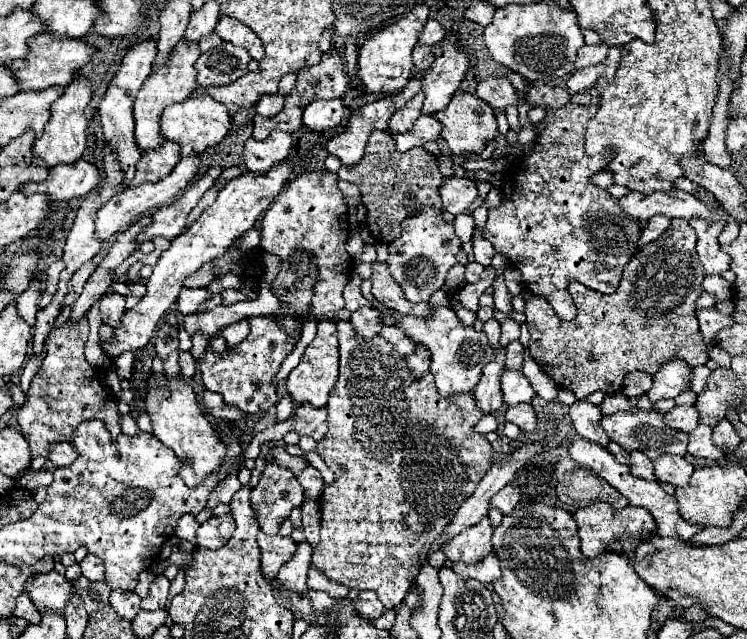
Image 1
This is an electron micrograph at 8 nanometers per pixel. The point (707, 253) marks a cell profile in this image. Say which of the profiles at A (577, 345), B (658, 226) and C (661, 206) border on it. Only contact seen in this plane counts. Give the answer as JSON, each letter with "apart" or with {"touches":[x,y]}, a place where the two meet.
{"A":{"touches":[696,247]},"B":"apart","C":{"touches":[707,219]}}

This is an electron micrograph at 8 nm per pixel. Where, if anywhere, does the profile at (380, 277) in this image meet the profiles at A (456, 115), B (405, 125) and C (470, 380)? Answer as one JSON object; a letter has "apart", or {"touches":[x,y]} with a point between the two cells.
{"A":"apart","B":"apart","C":{"touches":[416,316]}}

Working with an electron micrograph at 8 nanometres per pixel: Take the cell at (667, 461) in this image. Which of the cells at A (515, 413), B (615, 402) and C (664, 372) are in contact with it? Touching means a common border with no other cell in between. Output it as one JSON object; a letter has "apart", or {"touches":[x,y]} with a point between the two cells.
{"A":"apart","B":"apart","C":"apart"}

